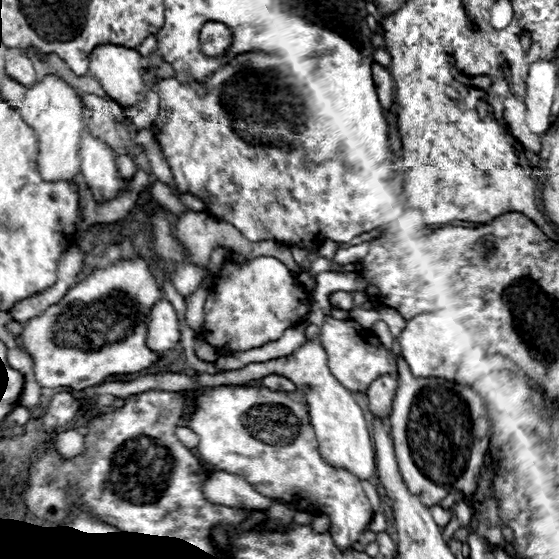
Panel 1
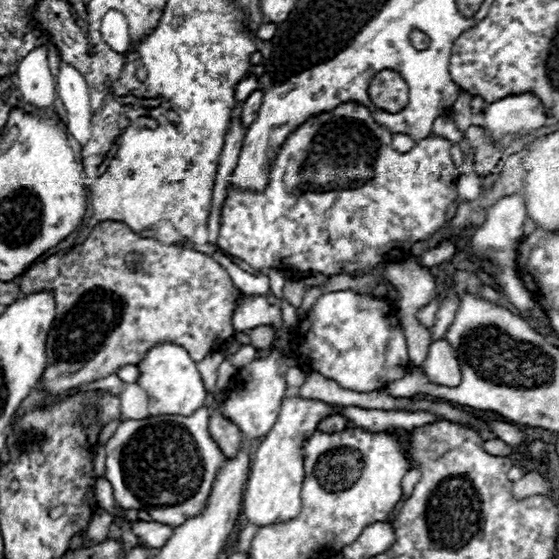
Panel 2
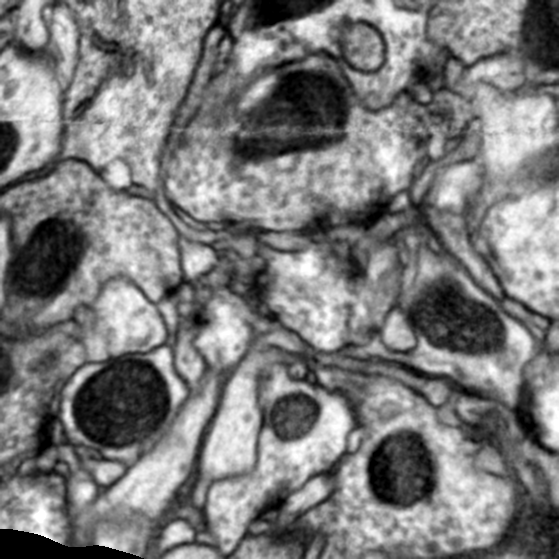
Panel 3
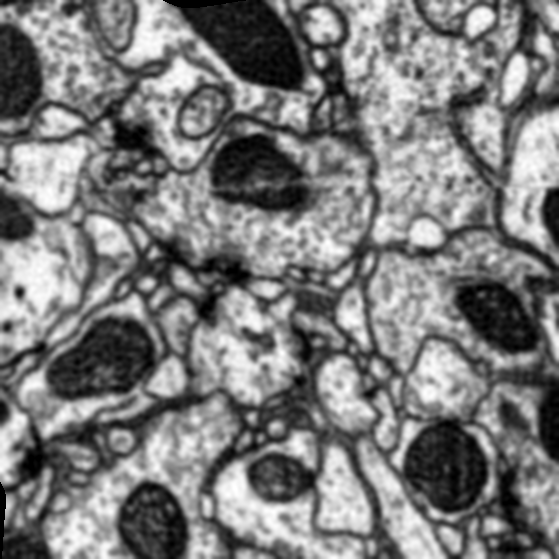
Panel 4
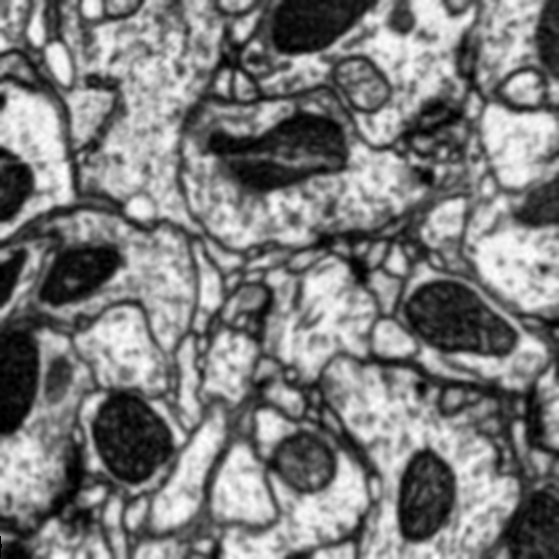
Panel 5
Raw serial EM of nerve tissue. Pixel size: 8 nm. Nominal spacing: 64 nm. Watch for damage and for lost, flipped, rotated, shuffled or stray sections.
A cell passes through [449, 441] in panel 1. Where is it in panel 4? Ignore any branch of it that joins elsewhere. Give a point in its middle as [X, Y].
[447, 469]

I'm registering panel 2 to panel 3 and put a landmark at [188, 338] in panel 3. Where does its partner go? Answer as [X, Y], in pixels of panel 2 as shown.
[225, 403]

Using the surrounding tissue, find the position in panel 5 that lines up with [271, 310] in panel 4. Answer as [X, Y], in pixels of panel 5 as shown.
[290, 282]

